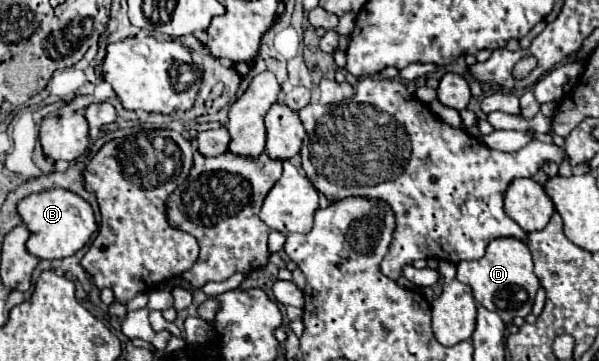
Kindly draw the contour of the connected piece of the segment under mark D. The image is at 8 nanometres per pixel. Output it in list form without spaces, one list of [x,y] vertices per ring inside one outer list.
[[[494,239],[486,255],[478,261],[458,263],[456,279],[470,285],[476,303],[500,315],[504,323],[510,323],[514,317],[526,317],[532,313],[534,297],[540,287],[538,277],[534,275],[534,263],[530,249],[518,239]]]

